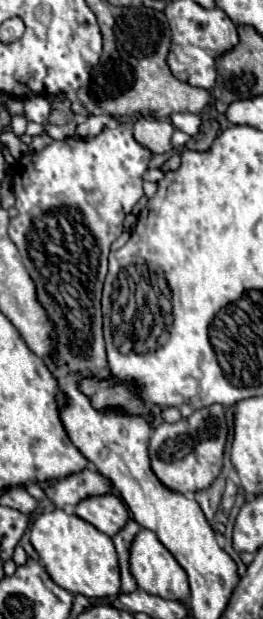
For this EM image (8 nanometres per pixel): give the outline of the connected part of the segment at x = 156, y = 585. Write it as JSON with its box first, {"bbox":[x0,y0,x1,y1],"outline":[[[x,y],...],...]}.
{"bbox":[130,529,190,601],"outline":[[[142,529],[130,549],[130,571],[138,581],[138,587],[144,589],[150,595],[158,595],[162,599],[178,599],[188,601],[190,587],[188,587],[188,575],[180,567],[180,563],[174,559],[174,555],[158,541],[156,533]]]}

